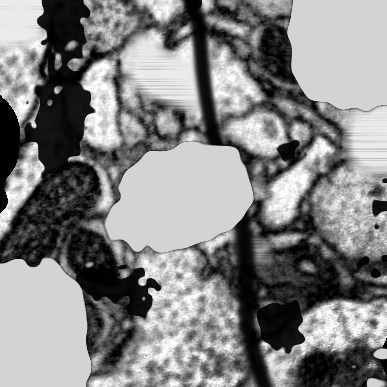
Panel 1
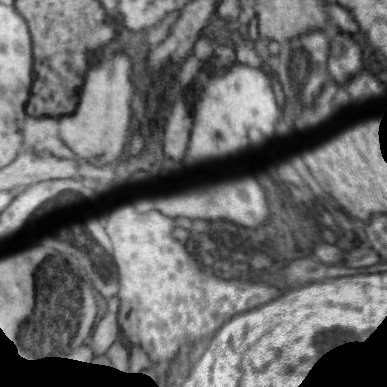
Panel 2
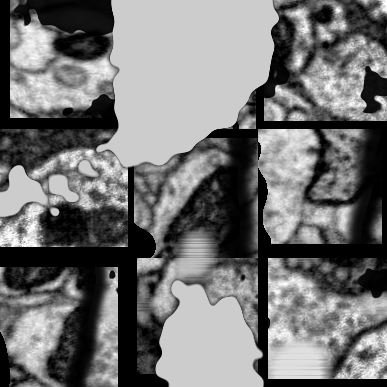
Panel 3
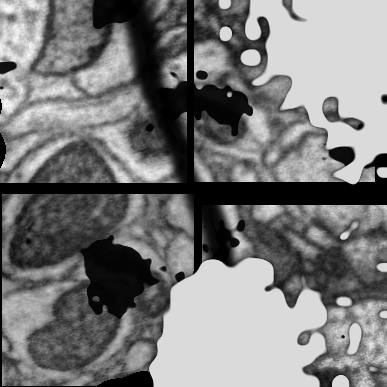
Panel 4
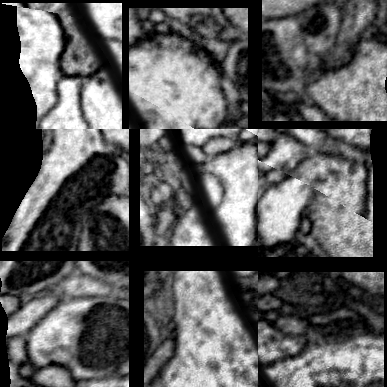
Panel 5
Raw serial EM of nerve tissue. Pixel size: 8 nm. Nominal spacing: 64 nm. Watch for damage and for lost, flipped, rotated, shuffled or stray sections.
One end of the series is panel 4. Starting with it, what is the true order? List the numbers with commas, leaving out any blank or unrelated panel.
4, 2, 3, 1, 5

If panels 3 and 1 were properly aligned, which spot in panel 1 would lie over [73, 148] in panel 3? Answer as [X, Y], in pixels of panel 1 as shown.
[329, 298]

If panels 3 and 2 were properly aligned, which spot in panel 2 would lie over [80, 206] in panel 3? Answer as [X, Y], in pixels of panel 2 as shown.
[355, 326]

